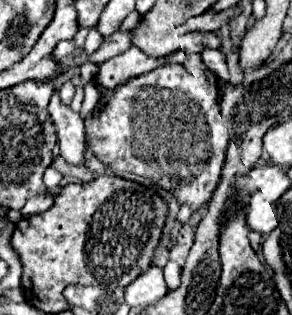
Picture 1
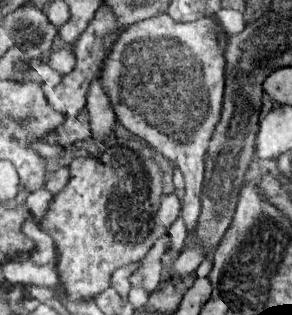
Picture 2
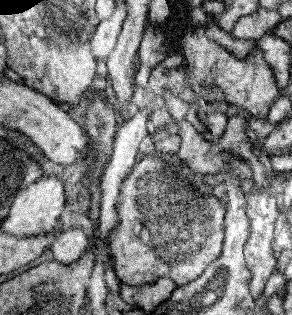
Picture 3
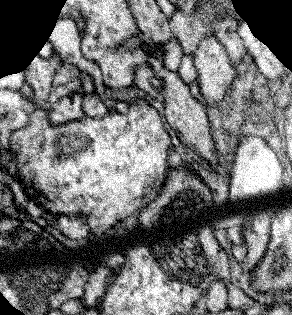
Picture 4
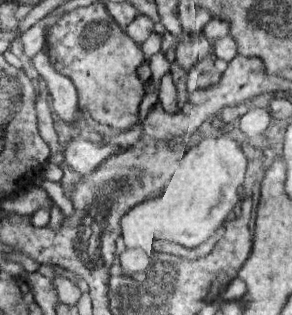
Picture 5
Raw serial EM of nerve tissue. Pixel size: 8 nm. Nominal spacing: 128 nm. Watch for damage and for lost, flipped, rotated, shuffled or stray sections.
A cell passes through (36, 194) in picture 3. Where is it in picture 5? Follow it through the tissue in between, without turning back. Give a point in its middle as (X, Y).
(188, 202)

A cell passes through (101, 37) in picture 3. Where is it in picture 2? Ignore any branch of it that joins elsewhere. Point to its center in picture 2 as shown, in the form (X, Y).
(213, 314)

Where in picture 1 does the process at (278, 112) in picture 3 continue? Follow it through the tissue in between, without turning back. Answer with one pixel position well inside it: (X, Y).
(13, 139)

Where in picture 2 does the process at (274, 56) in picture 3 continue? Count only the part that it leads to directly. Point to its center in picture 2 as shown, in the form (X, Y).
(39, 201)

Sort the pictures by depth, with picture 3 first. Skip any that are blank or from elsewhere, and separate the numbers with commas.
3, 2, 1, 4, 5

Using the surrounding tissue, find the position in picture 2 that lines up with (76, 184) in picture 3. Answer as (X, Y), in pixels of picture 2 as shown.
(255, 130)

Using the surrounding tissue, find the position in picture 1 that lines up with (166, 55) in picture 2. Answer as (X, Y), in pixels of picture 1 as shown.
(179, 109)

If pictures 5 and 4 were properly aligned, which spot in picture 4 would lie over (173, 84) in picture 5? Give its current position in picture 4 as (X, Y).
(150, 125)

